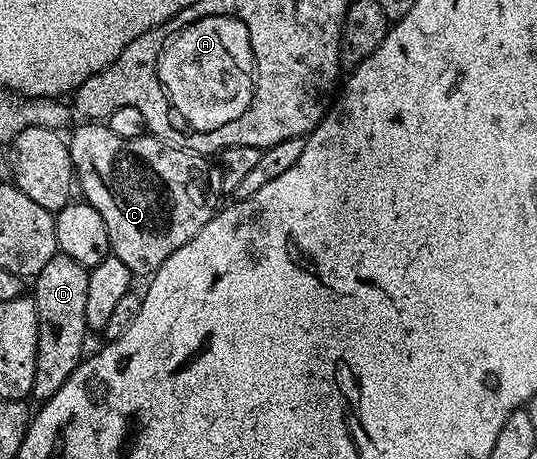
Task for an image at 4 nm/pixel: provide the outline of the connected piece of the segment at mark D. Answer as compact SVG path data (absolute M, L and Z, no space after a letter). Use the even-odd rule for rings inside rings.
M58 251L31 281L31 296L37 308L37 374L33 380L32 400L44 403L67 383L83 360L85 312L89 269ZM33 289L33 290L32 290Z

